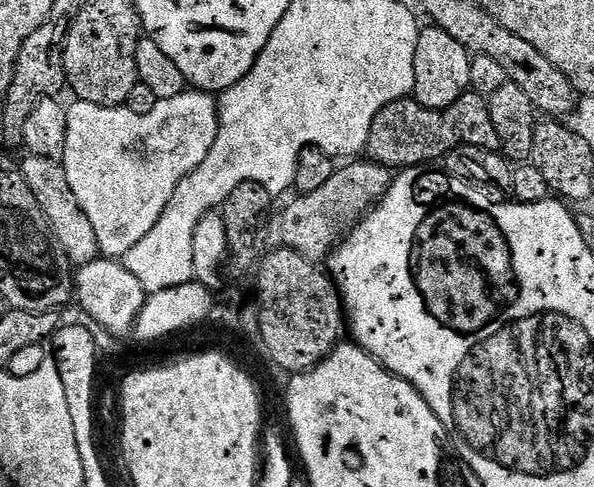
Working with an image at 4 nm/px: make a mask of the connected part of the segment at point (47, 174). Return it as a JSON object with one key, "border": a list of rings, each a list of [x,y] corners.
{"border":[[[28,154],[26,158],[27,160],[22,160],[21,163],[25,181],[29,185],[29,189],[33,189],[45,217],[51,223],[55,239],[69,257],[69,261],[76,268],[81,268],[86,263],[92,263],[94,259],[100,258],[97,233],[93,233],[93,224],[89,221],[89,217],[85,217],[77,197],[73,197],[73,193],[69,189],[69,181],[65,177],[62,162],[32,154]]]}

